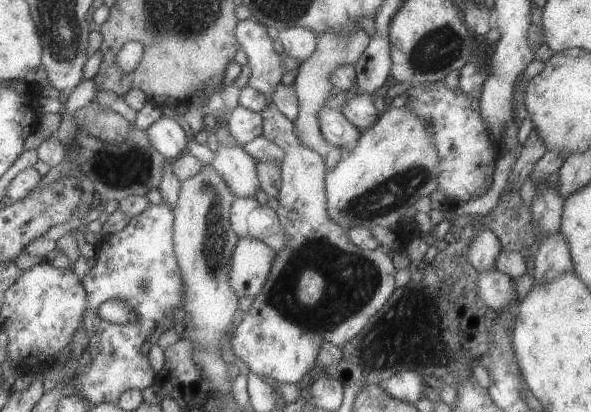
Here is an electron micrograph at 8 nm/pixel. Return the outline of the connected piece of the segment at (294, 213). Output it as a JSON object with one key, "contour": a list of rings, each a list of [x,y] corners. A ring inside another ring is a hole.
{"contour":[[[249,17],[244,21],[237,21],[235,37],[251,68],[246,86],[262,93],[269,101],[261,112],[261,134],[283,151],[283,160],[279,167],[281,184],[275,212],[286,234],[287,244],[279,252],[275,252],[272,267],[261,292],[254,297],[252,305],[232,331],[234,336],[230,338],[230,346],[235,358],[240,359],[258,378],[267,376],[274,382],[301,386],[308,381],[308,374],[316,363],[316,355],[322,342],[341,347],[384,305],[395,290],[396,270],[392,264],[391,254],[382,249],[365,250],[355,246],[338,223],[331,220],[326,205],[324,159],[296,139],[293,123],[272,104],[271,96],[281,80],[283,67],[280,65],[279,55],[274,52],[273,41],[268,37],[266,27]]]}

